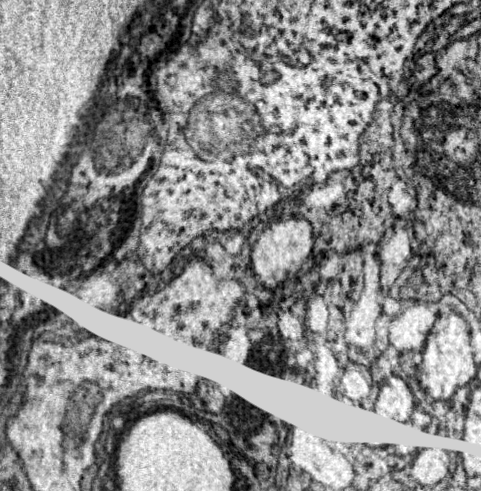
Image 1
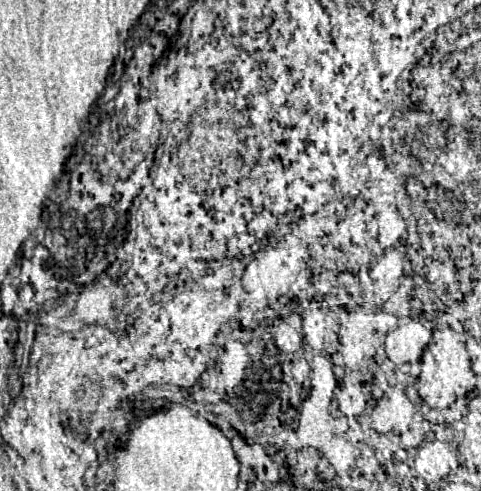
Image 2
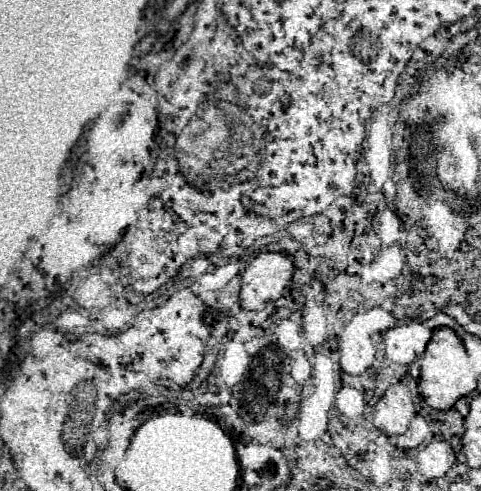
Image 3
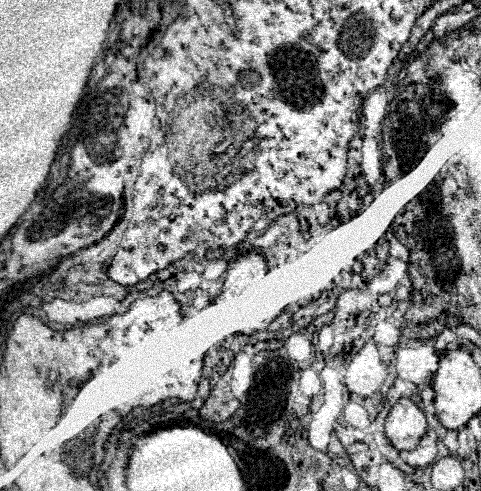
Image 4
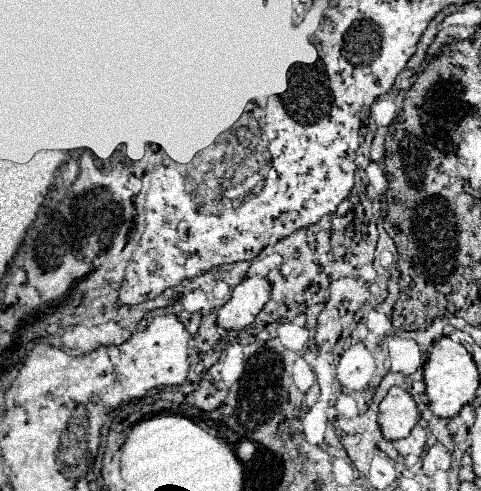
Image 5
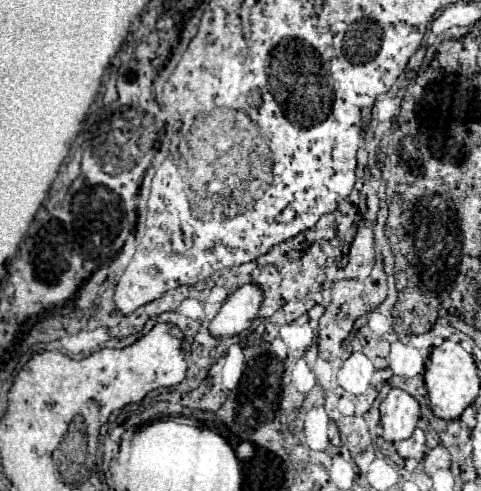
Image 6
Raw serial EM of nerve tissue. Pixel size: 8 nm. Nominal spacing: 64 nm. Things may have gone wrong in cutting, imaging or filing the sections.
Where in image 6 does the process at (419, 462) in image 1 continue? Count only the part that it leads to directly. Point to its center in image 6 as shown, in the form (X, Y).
(439, 457)

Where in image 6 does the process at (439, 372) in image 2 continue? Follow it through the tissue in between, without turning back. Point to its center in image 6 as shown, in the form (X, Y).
(453, 380)

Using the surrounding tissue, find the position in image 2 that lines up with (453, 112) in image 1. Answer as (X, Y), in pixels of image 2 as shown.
(445, 133)

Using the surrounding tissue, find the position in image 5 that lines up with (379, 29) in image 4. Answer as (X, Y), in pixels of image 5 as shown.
(386, 38)

